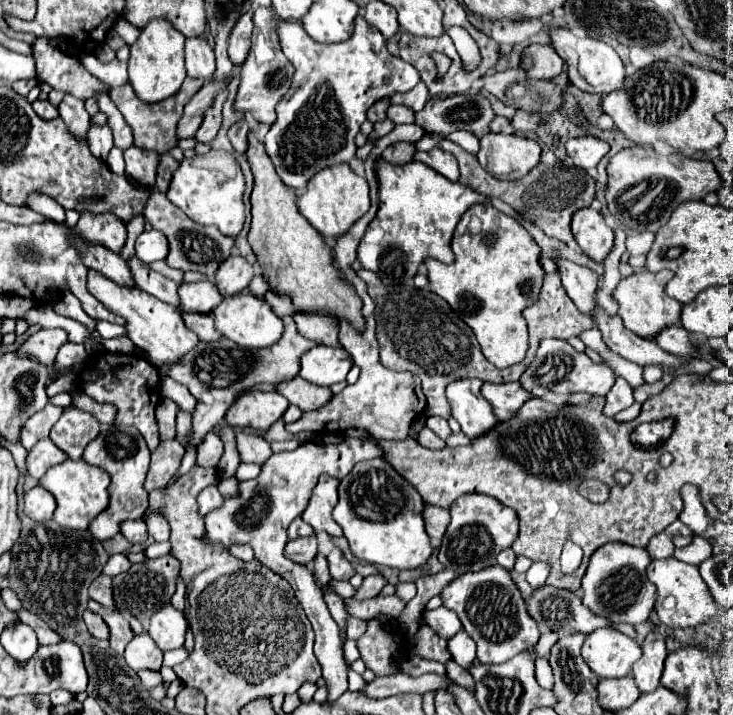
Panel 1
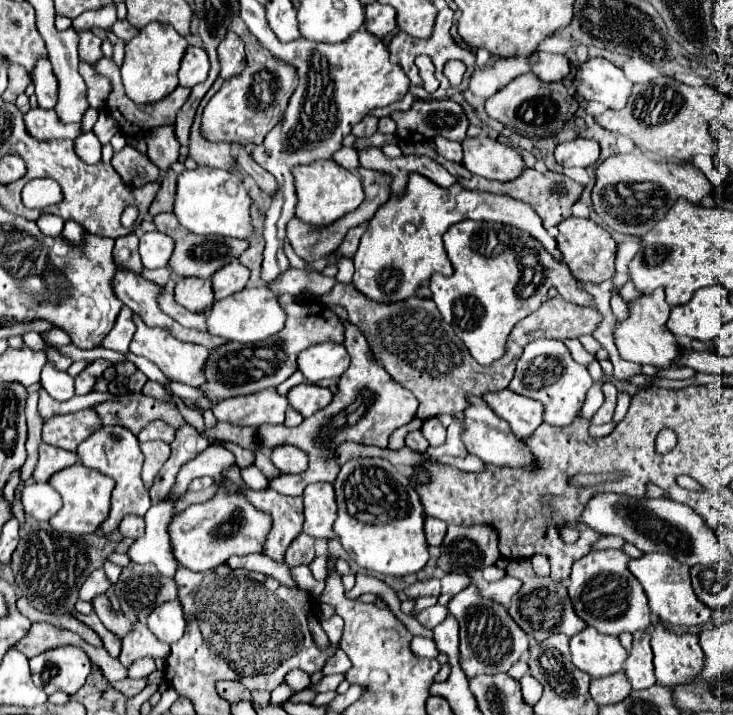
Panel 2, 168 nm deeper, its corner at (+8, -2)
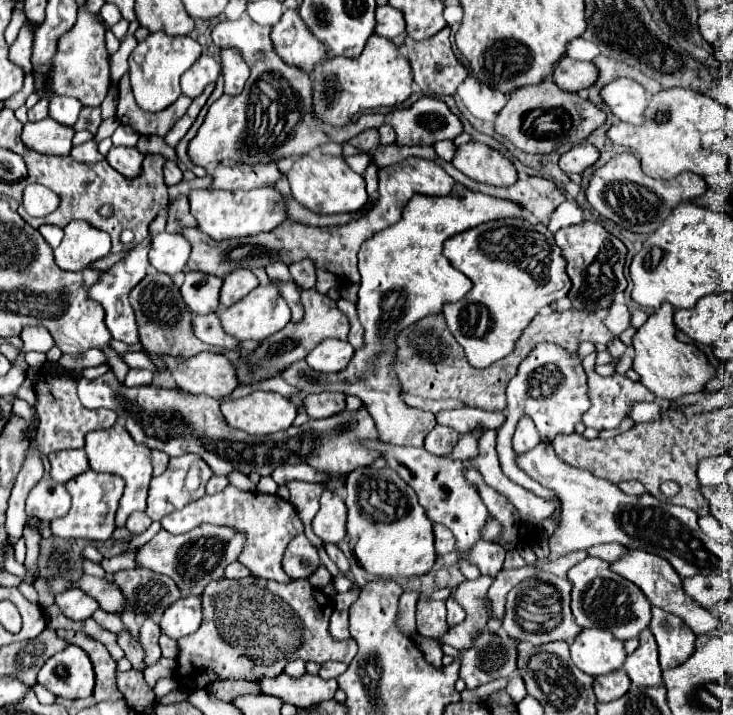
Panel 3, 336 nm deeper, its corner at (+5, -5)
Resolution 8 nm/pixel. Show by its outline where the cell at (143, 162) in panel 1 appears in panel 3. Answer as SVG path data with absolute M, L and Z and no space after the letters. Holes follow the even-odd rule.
M111 147L105 159L113 169L117 169L121 175L125 175L129 179L137 177L137 173L141 173L143 155L135 147Z

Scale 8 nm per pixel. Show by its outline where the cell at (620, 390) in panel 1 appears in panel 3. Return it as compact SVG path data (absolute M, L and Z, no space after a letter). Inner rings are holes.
M583 359L583 367L588 377L589 398L593 401L593 407L583 415L583 423L585 427L593 427L597 431L601 429L615 429L619 427L619 423L629 417L629 409L631 405L637 402L651 402L654 399L654 394L651 393L640 381L632 381L627 379L625 375L611 375L608 377L601 377L593 371L593 363L585 365L587 359Z

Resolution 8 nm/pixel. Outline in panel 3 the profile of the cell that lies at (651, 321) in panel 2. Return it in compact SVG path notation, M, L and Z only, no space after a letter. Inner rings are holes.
M663 303L633 337L633 369L641 375L641 383L651 393L661 395L669 401L675 401L687 393L703 391L707 381L715 377L715 371L709 367L707 357L699 351L697 345L681 343L675 339L673 313L675 309L669 303Z

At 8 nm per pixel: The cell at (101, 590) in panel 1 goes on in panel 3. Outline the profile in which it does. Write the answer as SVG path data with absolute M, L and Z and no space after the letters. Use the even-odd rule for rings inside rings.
M127 631L119 633L119 645L121 645L121 649L125 651L125 657L131 661L133 669L135 669L135 671L145 671L143 649L141 649L141 645L139 645Z

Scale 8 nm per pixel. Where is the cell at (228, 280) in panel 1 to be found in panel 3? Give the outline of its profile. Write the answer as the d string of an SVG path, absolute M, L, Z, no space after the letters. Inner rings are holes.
M237 269L225 277L223 289L221 289L221 305L231 307L237 301L241 301L249 291L253 291L259 285L257 277L251 269Z

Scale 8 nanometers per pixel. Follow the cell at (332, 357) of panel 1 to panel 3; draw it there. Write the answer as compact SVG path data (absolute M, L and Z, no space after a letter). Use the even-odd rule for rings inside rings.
M323 339L321 345L317 345L309 355L307 355L307 363L315 369L315 371L323 371L323 373L337 373L341 369L345 369L345 365L349 365L351 357L353 357L353 347L347 341L339 341L339 339Z

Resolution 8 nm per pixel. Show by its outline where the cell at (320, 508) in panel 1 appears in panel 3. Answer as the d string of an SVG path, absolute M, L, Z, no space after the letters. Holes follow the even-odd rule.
M325 491L321 495L321 509L313 519L313 531L323 543L339 543L345 537L347 507L345 501L333 493Z

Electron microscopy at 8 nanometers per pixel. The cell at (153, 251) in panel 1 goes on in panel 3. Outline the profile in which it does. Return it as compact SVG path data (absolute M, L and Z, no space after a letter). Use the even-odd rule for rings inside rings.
M159 233L151 237L151 249L149 259L151 265L159 273L175 275L185 269L187 259L191 253L191 245L183 235L171 235L171 233Z

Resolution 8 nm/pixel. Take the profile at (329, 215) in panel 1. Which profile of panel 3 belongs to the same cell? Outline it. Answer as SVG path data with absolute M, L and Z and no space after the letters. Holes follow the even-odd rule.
M301 155L295 159L289 175L291 195L303 207L311 209L313 213L353 213L367 203L365 193L365 179L355 173L343 157L331 155Z

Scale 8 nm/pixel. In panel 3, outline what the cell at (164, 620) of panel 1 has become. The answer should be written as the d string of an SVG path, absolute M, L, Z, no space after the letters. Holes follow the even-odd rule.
M183 597L165 609L161 617L161 631L171 639L181 639L199 629L203 617L201 597Z

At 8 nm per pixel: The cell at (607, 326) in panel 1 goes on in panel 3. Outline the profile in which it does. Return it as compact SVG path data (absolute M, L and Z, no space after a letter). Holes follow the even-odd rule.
M501 219L489 221L485 225L477 225L463 233L457 233L445 241L443 255L449 263L465 273L473 281L473 289L459 301L445 305L443 315L449 325L449 331L457 339L457 343L465 349L467 361L473 367L489 367L491 363L507 357L523 329L533 321L533 317L555 299L561 299L569 293L571 281L565 275L565 259L553 239L553 233L543 223L533 223L527 219Z

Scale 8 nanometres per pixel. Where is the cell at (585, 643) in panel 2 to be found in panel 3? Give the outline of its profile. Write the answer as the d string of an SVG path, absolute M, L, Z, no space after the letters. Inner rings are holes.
M583 629L571 643L571 661L587 675L605 675L625 663L623 643L609 631Z

